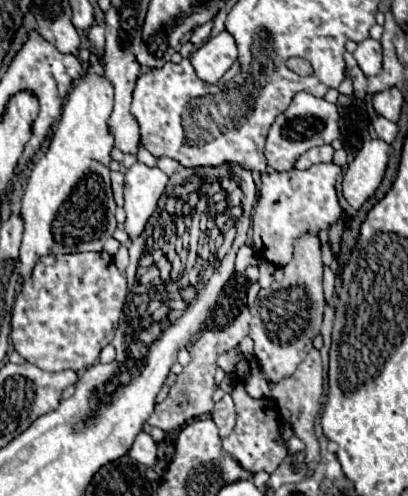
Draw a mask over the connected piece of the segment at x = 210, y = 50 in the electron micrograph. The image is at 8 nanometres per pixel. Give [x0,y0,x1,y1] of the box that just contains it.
[189,30,237,84]

